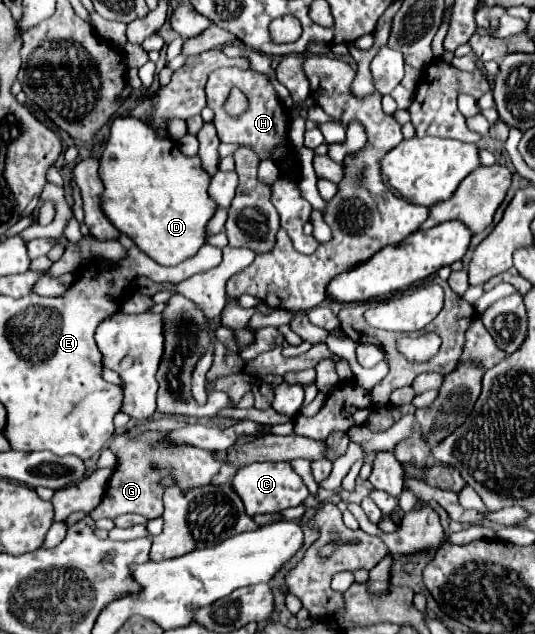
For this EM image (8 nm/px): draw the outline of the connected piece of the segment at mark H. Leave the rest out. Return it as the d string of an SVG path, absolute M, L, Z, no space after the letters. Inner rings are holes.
M218 68L210 74L206 82L206 98L208 106L214 110L214 126L218 132L220 142L232 142L232 144L244 144L252 146L260 158L272 158L282 172L296 172L296 162L292 160L294 152L288 146L288 128L290 128L290 118L286 116L284 106L280 104L280 98L268 78L264 74L258 74L256 70L242 70L242 68ZM238 88L244 92L248 98L248 108L240 116L230 116L224 110L224 104L230 96L230 90Z

